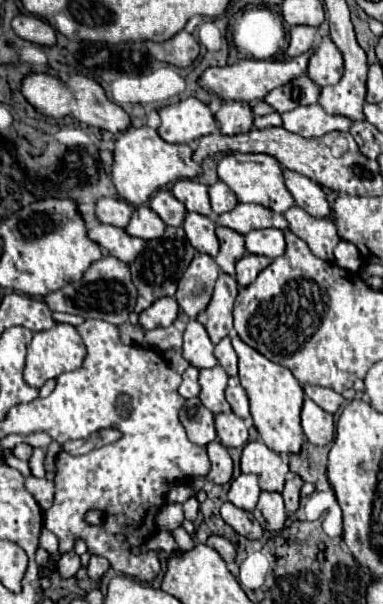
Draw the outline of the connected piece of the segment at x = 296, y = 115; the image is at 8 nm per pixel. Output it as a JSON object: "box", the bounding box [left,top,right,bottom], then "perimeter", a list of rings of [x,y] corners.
{"box":[280,104,352,138],"perimeter":[[[320,104],[312,106],[298,106],[290,112],[280,114],[282,126],[288,132],[300,134],[304,138],[320,138],[334,130],[350,130],[352,122],[344,116],[330,116],[324,112]]]}

